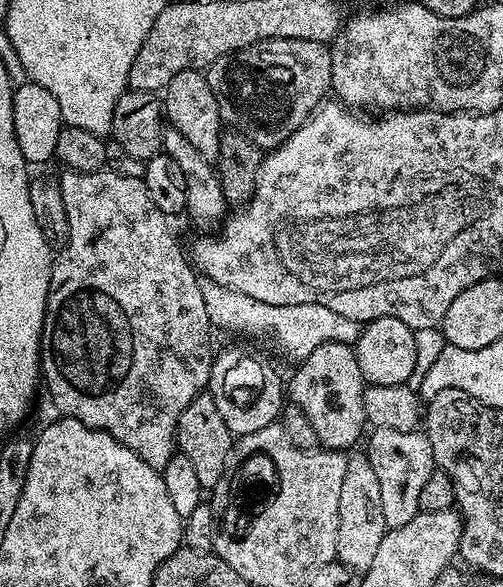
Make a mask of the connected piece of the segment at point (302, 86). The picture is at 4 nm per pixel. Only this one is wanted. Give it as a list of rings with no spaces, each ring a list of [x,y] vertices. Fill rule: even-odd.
[[[268,39],[234,55],[219,57],[207,74],[211,93],[219,101],[222,124],[241,132],[256,147],[278,147],[309,120],[330,94],[333,82],[329,53],[326,44],[315,41]]]

